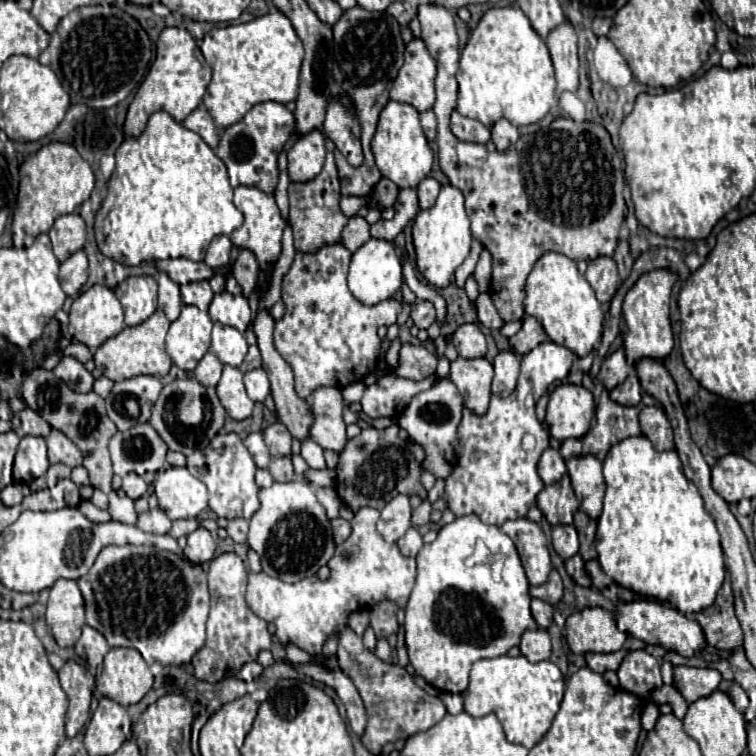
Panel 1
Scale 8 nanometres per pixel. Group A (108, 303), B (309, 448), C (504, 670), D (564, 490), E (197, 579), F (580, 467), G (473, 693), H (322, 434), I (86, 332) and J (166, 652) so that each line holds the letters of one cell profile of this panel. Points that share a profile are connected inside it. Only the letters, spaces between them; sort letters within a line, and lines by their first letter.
A I
B
C G
D
E J
F
H

